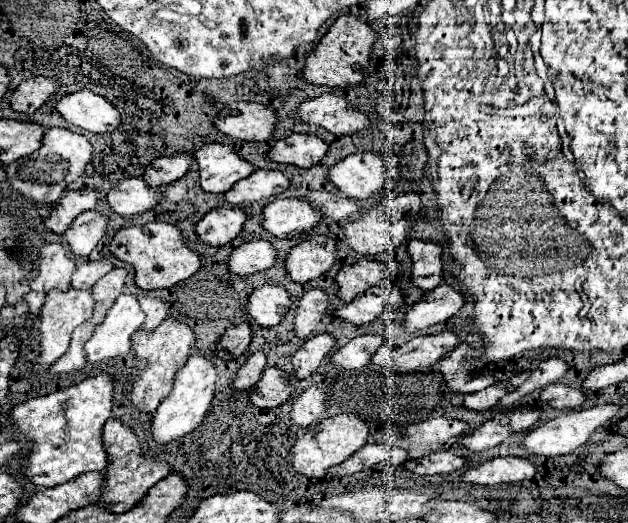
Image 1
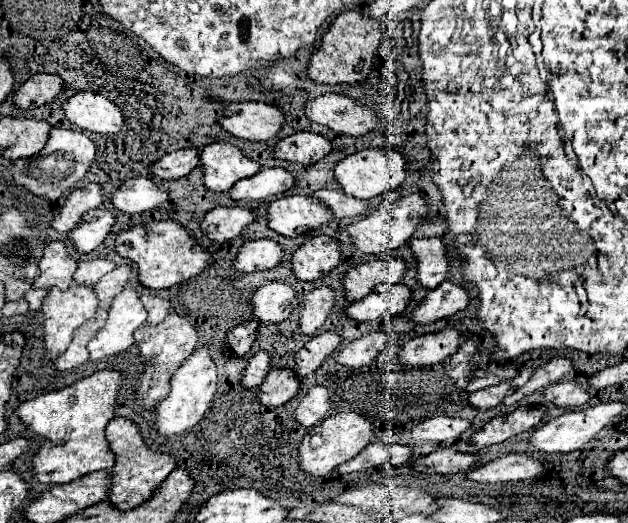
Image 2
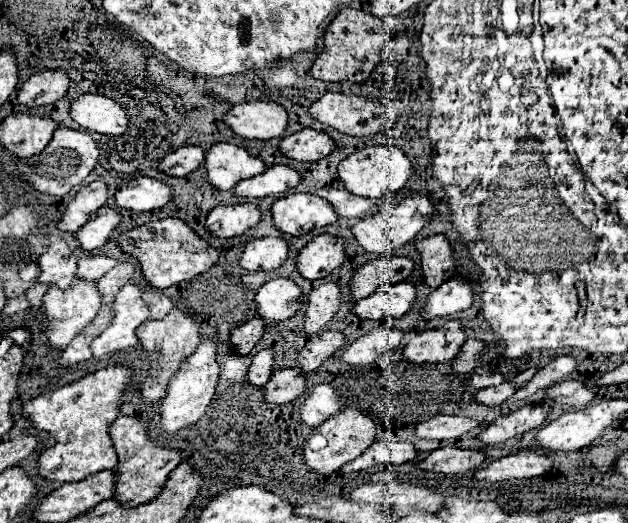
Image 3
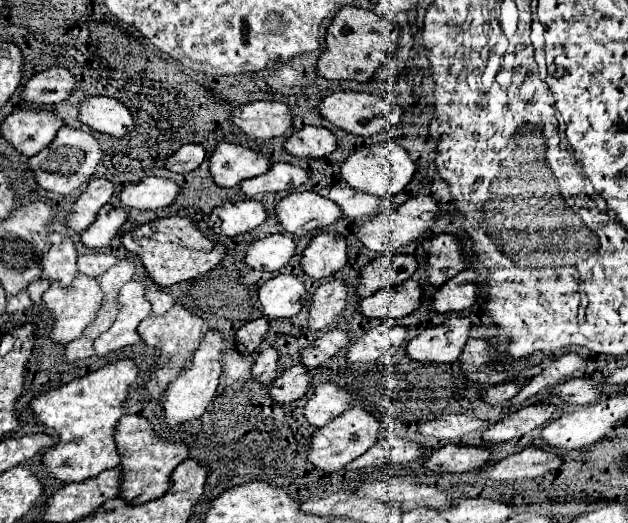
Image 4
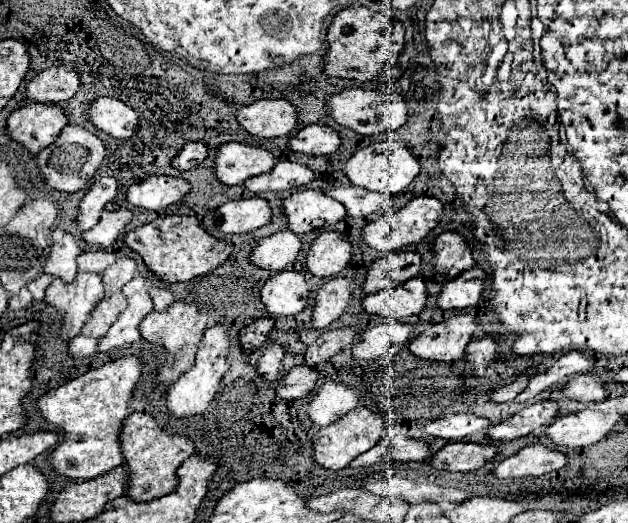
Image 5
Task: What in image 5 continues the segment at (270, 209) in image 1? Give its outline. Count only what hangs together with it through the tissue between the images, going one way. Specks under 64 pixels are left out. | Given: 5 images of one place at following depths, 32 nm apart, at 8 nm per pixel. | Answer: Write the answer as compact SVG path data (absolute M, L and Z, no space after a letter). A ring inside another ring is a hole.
M302 190L282 200L282 216L288 230L294 234L306 234L344 220L346 212L342 204L324 196L322 190Z

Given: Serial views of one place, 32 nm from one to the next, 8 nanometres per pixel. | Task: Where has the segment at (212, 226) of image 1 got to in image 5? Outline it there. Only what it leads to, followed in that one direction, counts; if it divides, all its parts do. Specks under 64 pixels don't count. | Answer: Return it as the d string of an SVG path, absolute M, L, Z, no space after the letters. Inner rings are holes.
M242 198L236 202L226 202L216 208L214 218L218 230L224 234L242 234L252 232L270 222L268 202L262 198Z

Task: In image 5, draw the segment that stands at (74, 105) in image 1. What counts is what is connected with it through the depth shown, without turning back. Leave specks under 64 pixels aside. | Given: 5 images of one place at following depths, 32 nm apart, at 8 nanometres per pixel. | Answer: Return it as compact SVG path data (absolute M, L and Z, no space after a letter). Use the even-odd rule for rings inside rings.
M96 98L90 102L86 120L114 138L130 138L138 132L138 114L116 98Z

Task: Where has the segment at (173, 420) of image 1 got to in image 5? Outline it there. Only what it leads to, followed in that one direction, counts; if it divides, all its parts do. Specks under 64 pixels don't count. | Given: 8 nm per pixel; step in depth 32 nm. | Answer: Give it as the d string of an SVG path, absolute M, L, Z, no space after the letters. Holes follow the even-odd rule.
M210 326L206 332L204 332L204 338L200 342L200 348L196 352L196 360L194 360L194 366L190 370L186 370L170 388L168 388L168 394L166 394L166 408L168 408L168 414L170 418L190 418L190 416L196 416L196 414L202 414L210 400L214 398L214 394L218 392L218 386L220 386L220 380L228 368L226 364L226 356L228 356L228 342L230 342L230 334L228 334L228 328L226 326Z

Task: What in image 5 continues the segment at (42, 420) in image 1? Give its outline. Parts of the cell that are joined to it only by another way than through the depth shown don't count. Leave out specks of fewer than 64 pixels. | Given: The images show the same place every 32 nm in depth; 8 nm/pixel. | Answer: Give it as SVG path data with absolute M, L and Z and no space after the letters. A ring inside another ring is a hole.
M124 356L108 362L84 376L66 382L64 386L46 392L36 400L40 416L62 430L62 442L48 454L54 472L70 480L96 478L124 462L120 452L120 424L128 412L132 390L140 378L142 362L134 356Z

